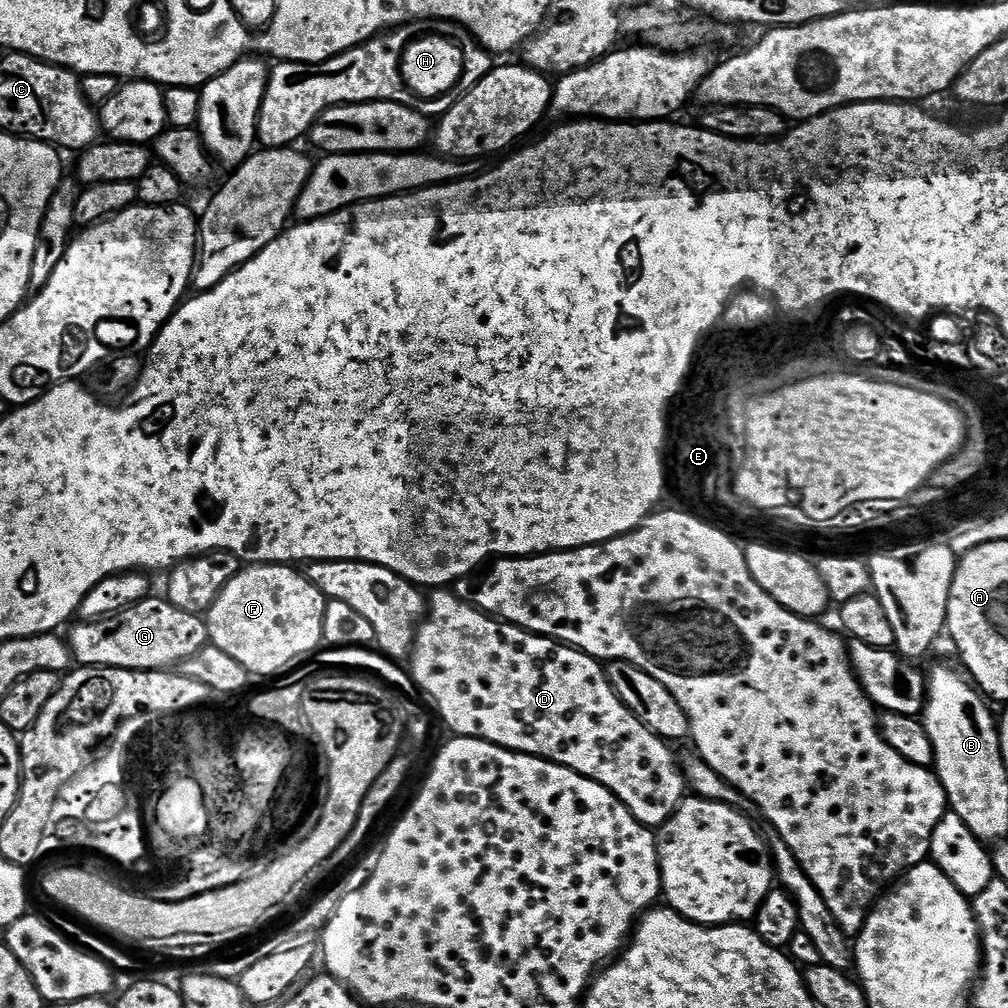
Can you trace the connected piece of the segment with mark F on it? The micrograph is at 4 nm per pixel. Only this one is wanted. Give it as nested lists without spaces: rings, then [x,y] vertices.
[[[258,564],[241,567],[239,574],[218,594],[214,606],[206,614],[208,638],[225,654],[230,654],[234,662],[242,662],[253,677],[276,676],[287,664],[308,656],[316,647],[321,647],[322,618],[326,597],[308,580],[303,571],[287,564]]]

